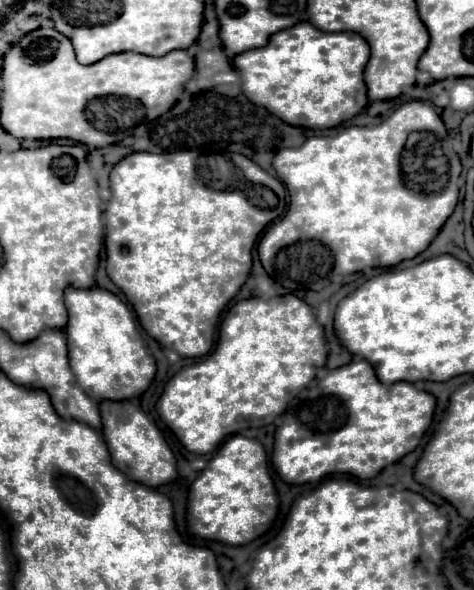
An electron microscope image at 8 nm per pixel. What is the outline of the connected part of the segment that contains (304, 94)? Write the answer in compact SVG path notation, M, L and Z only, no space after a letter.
M299 22L287 30L273 34L263 48L253 48L249 52L241 52L233 58L233 68L241 78L243 94L263 108L267 108L273 116L281 118L291 126L303 128L333 128L367 106L367 90L363 82L363 68L369 60L367 42L355 32L321 32L309 22Z

